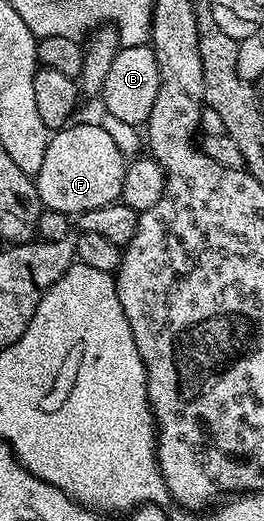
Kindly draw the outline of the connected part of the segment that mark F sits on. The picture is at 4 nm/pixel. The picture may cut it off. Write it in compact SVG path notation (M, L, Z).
M98 122L78 123L60 127L47 140L41 169L33 178L39 202L48 211L65 213L68 217L84 215L86 211L101 209L120 202L121 185L125 185L128 160L117 149L109 133Z

